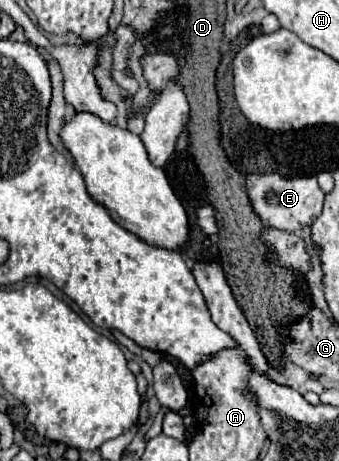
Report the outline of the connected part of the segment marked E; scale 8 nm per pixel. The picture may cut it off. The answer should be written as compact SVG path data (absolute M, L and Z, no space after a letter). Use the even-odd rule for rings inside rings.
M251 173L245 181L247 195L251 199L253 211L269 227L281 231L297 231L311 225L323 209L323 191L317 185L315 177L283 177L279 173Z

